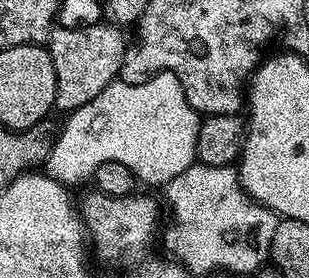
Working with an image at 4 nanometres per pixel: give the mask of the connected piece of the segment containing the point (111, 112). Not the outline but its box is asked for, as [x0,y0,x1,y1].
[43,72,199,188]

